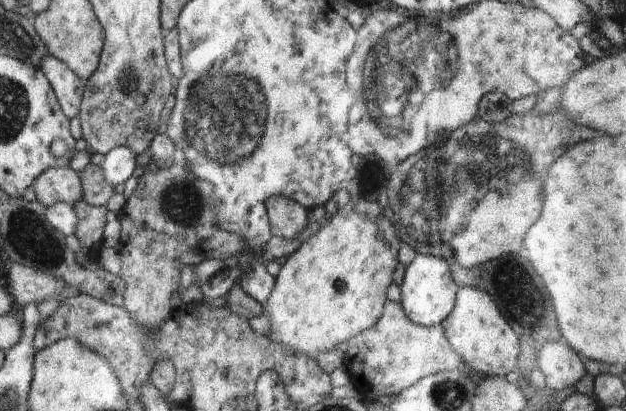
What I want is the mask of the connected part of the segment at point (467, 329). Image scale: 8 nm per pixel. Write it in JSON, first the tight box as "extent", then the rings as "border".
{"extent":[440,286,520,379],"border":[[[459,286],[456,293],[457,303],[451,315],[440,325],[453,351],[459,353],[461,359],[469,365],[467,370],[478,379],[488,376],[505,378],[505,375],[513,369],[516,371],[515,365],[518,365],[520,354],[519,339],[513,333],[513,329],[507,325],[507,321],[501,317],[493,299],[485,291],[467,286]]]}

